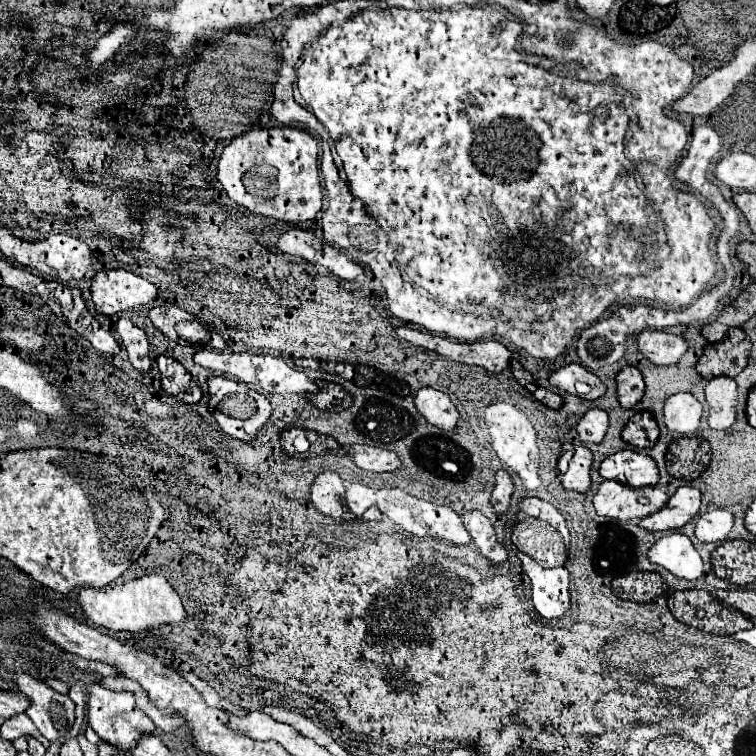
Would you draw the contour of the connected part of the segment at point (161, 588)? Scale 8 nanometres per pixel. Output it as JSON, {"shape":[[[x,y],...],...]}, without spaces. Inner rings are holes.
{"shape":[[[143,575],[123,585],[115,585],[113,589],[85,587],[79,591],[79,603],[93,623],[111,631],[141,633],[157,625],[177,623],[185,619],[185,609],[181,605],[181,599],[163,575]]]}

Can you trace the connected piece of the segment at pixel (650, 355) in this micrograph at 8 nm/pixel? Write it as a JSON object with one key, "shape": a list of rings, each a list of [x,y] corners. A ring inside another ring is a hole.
{"shape":[[[641,331],[635,335],[637,349],[655,365],[673,365],[687,351],[687,343],[665,331]]]}

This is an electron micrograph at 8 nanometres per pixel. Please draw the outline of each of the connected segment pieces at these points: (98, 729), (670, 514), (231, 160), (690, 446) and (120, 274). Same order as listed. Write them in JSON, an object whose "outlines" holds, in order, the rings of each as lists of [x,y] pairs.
{"outlines":[[[[97,679],[93,683],[89,683],[89,709],[87,709],[87,719],[89,719],[89,725],[95,729],[95,733],[111,743],[113,747],[121,749],[121,751],[127,751],[127,749],[135,749],[137,741],[141,735],[147,735],[147,733],[155,733],[157,727],[153,725],[153,721],[141,711],[137,709],[135,705],[135,697],[131,697],[131,693],[115,693],[115,691],[109,691],[109,689],[103,689]]],[[[679,487],[663,509],[637,519],[637,527],[645,531],[663,531],[663,529],[679,529],[689,519],[699,513],[701,507],[701,493],[695,487]]],[[[271,127],[243,133],[243,145],[231,145],[231,153],[219,163],[219,181],[229,197],[243,201],[255,215],[287,223],[313,221],[323,205],[319,179],[319,146],[315,137],[301,127]]],[[[681,437],[669,443],[665,463],[667,471],[675,479],[693,481],[703,469],[707,469],[711,449],[701,437]]],[[[125,269],[97,271],[91,279],[91,299],[101,315],[135,309],[139,305],[147,305],[155,297],[157,289],[149,281]]]]}

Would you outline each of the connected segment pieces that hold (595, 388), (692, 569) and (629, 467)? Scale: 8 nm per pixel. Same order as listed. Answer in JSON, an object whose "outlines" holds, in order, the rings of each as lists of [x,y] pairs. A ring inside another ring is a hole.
{"outlines":[[[[569,363],[559,367],[549,375],[549,383],[559,391],[565,391],[589,401],[605,393],[605,385],[601,383],[601,379],[579,363]]],[[[673,533],[667,537],[661,537],[651,549],[647,551],[647,561],[653,565],[659,565],[681,579],[697,579],[703,573],[703,561],[699,553],[695,551],[693,543],[681,535]]],[[[627,449],[607,455],[599,467],[599,475],[603,479],[613,479],[629,487],[657,485],[659,481],[659,471],[655,461],[647,455]]]]}

